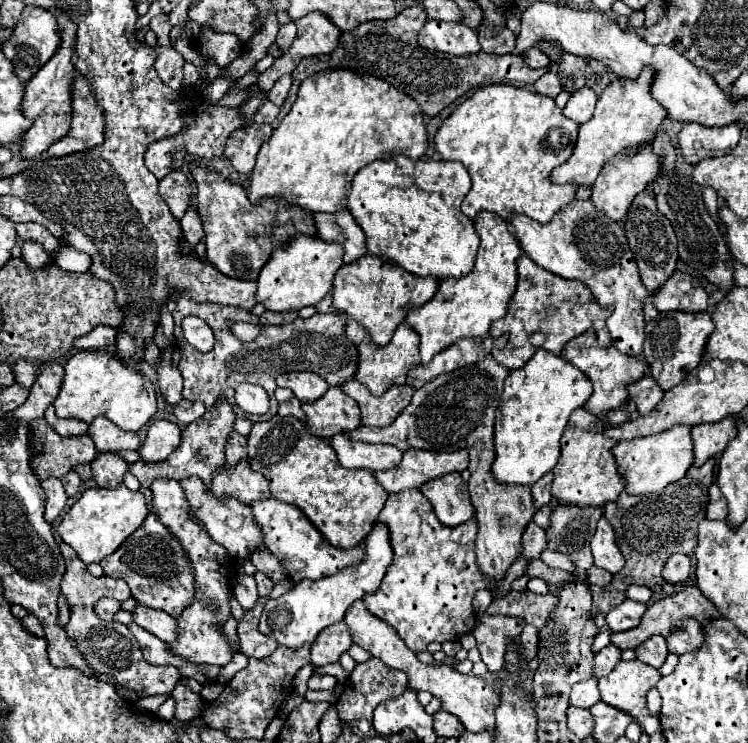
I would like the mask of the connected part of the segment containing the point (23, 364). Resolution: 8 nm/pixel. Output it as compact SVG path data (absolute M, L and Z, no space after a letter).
M18 359L12 367L14 379L18 385L22 385L24 389L30 389L34 385L36 379L36 371L38 371L40 363L38 361L28 361L28 359Z

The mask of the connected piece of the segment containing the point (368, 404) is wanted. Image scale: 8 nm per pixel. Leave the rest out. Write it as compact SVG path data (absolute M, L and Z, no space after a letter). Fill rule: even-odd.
M350 379L342 385L342 391L350 395L362 411L362 425L386 427L398 417L398 413L410 403L414 389L408 385L392 385L384 395L374 397L366 385Z

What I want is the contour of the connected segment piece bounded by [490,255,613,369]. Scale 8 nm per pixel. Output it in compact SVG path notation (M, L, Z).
M522 255L518 259L518 287L510 299L510 311L502 319L494 321L490 327L492 337L500 337L500 335L508 333L508 343L504 349L492 349L492 355L504 367L520 369L536 351L536 347L528 341L532 333L536 333L536 331L544 333L548 337L548 351L552 351L554 355L560 355L562 347L570 339L582 335L590 327L598 335L598 343L602 347L608 347L612 343L612 339L606 329L606 319L612 311L612 306L602 307L600 303L596 303L592 291L582 281L558 277L558 275L542 269L540 265L536 265L526 255Z

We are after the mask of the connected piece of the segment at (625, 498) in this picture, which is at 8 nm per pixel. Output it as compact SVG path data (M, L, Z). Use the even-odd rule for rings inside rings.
M708 459L702 467L690 467L678 483L670 483L666 491L654 495L628 495L620 493L618 501L604 505L604 517L616 531L616 543L626 559L626 565L616 573L606 587L592 587L594 603L592 617L606 615L612 607L620 605L626 599L626 589L632 583L646 585L650 589L664 583L662 567L666 559L674 553L692 555L696 547L696 531L700 519L706 515L708 505L708 487L714 483L714 459Z

